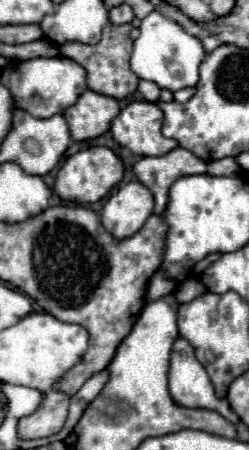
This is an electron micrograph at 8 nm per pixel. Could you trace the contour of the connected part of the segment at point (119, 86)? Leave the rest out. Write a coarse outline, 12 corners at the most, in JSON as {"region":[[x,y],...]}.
{"region":[[131,24],[103,28],[97,44],[59,46],[87,70],[87,86],[115,100],[137,90]]}

